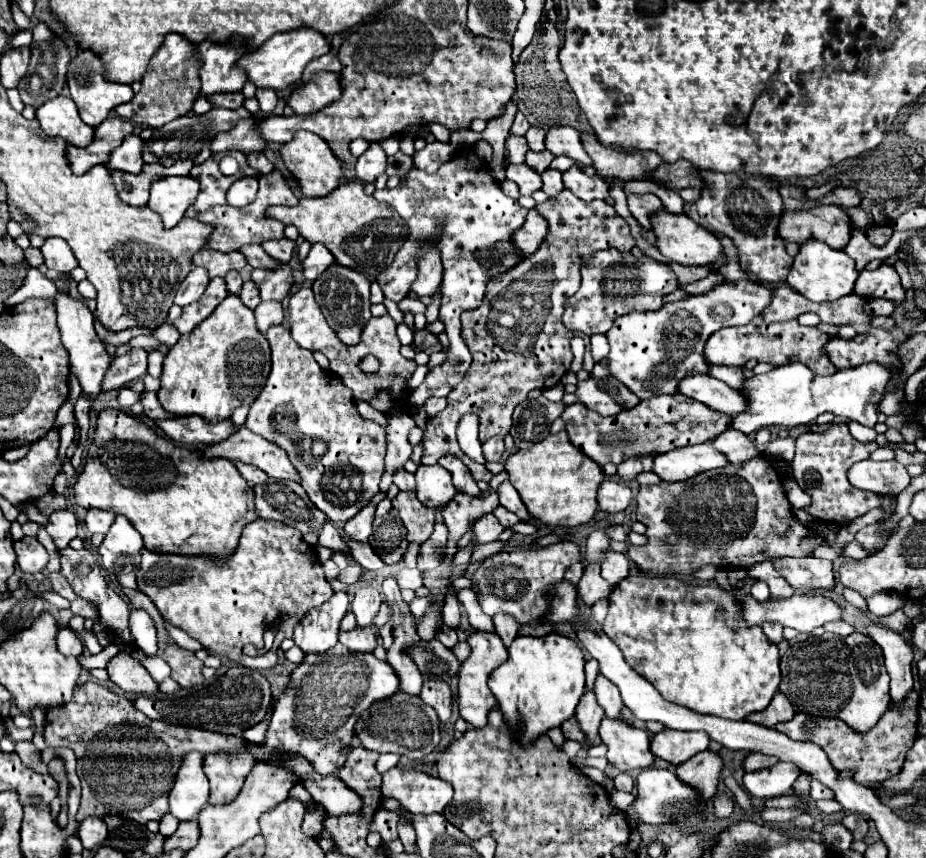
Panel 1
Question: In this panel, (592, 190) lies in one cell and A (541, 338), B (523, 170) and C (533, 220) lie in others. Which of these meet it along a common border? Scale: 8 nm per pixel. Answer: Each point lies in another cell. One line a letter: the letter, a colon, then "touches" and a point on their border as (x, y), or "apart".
A: touches (582, 199)
B: apart
C: apart

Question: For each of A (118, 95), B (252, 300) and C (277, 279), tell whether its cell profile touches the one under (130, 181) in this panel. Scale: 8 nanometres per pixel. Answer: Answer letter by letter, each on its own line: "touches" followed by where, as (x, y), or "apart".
A: apart
B: apart
C: apart

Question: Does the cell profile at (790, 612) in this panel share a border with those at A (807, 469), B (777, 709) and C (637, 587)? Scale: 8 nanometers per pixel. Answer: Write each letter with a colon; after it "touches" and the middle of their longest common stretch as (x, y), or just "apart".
A: apart
B: apart
C: touches (743, 619)

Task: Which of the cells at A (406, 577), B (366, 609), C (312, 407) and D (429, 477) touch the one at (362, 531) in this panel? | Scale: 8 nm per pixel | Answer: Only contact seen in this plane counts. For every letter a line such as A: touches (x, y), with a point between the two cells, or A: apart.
A: apart
B: apart
C: touches (361, 509)
D: apart

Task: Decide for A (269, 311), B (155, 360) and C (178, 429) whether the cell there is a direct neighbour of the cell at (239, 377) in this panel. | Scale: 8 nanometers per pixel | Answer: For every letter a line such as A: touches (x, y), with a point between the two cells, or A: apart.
A: touches (256, 324)
B: touches (162, 366)
C: touches (201, 416)

